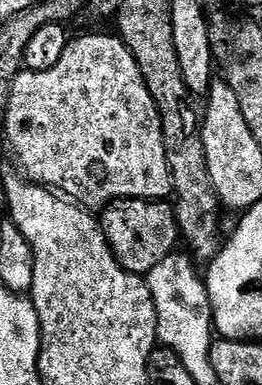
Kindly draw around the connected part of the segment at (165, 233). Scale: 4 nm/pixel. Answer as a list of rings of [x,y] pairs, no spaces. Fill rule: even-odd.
[[[116,200],[101,214],[105,240],[121,268],[147,276],[156,263],[170,255],[179,242],[176,209],[168,201]]]

